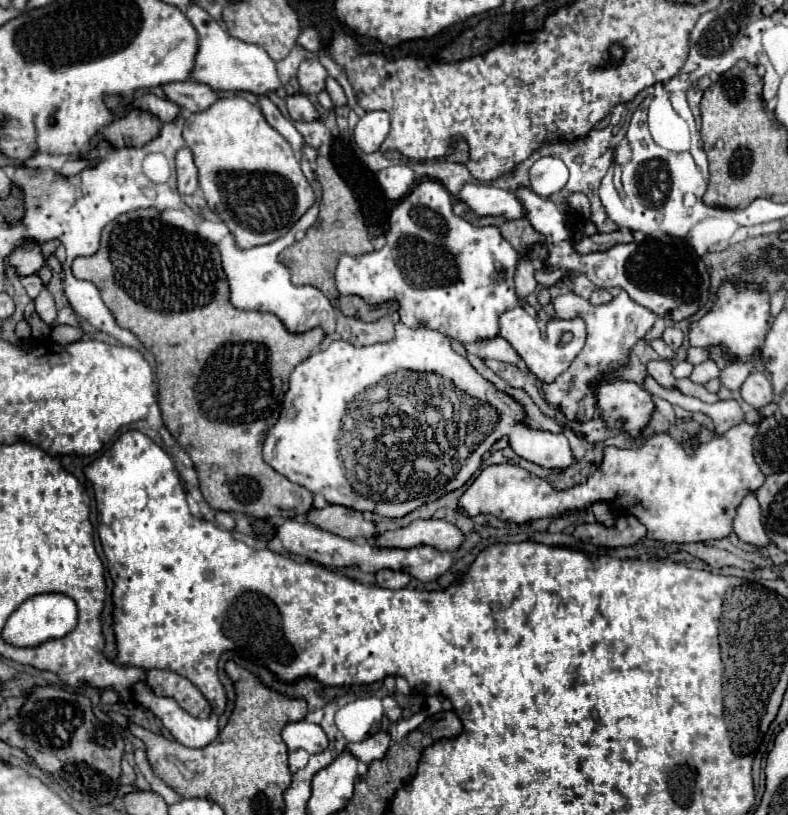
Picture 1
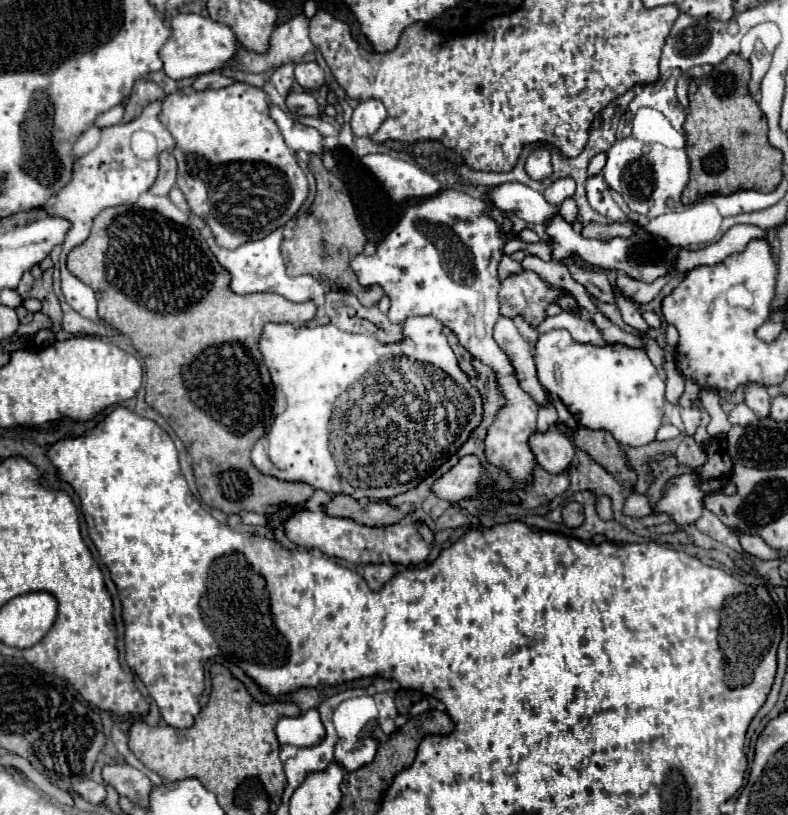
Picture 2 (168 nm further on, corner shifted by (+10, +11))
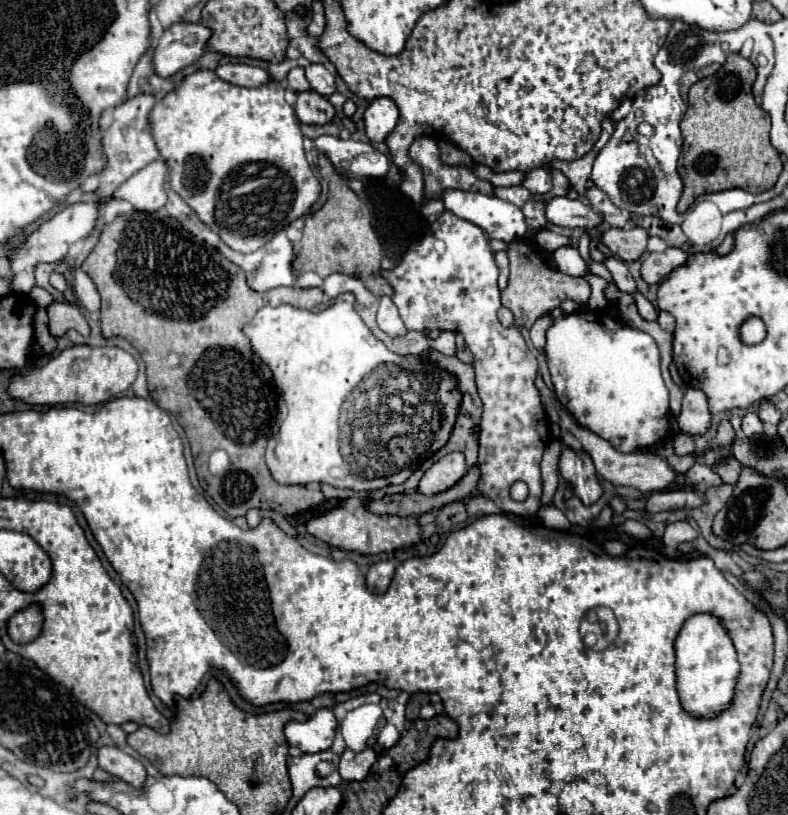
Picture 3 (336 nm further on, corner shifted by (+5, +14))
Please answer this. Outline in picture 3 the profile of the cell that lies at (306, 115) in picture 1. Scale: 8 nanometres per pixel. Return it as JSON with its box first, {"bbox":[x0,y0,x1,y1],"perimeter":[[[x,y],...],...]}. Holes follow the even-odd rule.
{"bbox":[295,90,335,124],"perimeter":[[[307,90],[297,94],[295,116],[299,118],[299,122],[305,122],[305,124],[327,124],[333,120],[335,108],[325,96],[313,90]]]}

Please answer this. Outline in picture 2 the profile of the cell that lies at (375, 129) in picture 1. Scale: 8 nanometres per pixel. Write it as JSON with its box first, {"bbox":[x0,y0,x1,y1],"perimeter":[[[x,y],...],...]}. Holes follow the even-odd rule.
{"bbox":[352,99,388,137],"perimeter":[[[368,99],[362,101],[352,115],[352,131],[360,137],[370,137],[378,131],[378,127],[384,123],[384,119],[388,117],[386,107],[378,101],[378,99]]]}

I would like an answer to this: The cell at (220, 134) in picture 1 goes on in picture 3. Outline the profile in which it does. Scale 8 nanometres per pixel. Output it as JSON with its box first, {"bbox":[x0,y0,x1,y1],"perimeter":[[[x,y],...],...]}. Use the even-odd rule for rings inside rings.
{"bbox":[151,70,321,252],"perimeter":[[[197,70],[193,74],[189,74],[173,92],[169,92],[163,100],[159,100],[155,104],[155,108],[151,110],[151,128],[153,128],[153,136],[155,142],[159,146],[161,156],[167,160],[169,164],[169,180],[171,180],[171,188],[197,212],[197,216],[213,230],[221,236],[221,240],[231,246],[237,252],[253,252],[259,250],[263,244],[267,244],[273,234],[277,234],[279,230],[287,228],[293,220],[297,220],[299,216],[303,216],[311,204],[319,198],[321,194],[321,184],[315,178],[315,174],[311,172],[307,160],[305,160],[305,152],[303,152],[303,134],[299,130],[293,106],[289,106],[283,98],[283,88],[279,82],[271,80],[263,86],[257,88],[243,88],[243,86],[233,86],[229,82],[223,82],[221,78],[217,78],[215,72],[211,70]]]}

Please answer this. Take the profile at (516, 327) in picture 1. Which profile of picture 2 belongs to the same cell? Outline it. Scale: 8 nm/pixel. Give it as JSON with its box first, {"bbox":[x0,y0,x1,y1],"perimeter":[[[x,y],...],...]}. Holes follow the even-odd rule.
{"bbox":[534,329,664,447],"perimeter":[[[554,329],[540,335],[540,341],[534,349],[534,361],[540,383],[552,397],[558,397],[568,407],[568,411],[578,419],[582,427],[610,431],[618,443],[630,447],[648,445],[656,439],[656,431],[664,417],[664,381],[658,377],[658,371],[644,349],[628,347],[622,343],[606,343],[602,347],[578,343],[566,329]]]}

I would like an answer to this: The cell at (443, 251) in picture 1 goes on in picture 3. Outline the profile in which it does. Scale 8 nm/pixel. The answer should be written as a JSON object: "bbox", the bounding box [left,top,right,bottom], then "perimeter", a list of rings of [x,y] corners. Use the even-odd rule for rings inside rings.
{"bbox":[381,210,549,516],"perimeter":[[[445,210],[423,234],[421,240],[413,242],[407,252],[401,256],[393,270],[381,270],[381,276],[393,286],[393,304],[399,310],[403,324],[409,330],[455,330],[465,338],[467,348],[475,354],[475,382],[479,396],[483,400],[483,420],[479,432],[479,468],[481,478],[477,488],[491,498],[503,512],[515,516],[533,516],[541,502],[541,472],[539,462],[549,442],[549,420],[543,412],[539,392],[535,388],[537,360],[525,346],[525,340],[519,328],[503,328],[497,320],[497,310],[501,308],[497,276],[499,268],[495,264],[495,252],[489,244],[489,236],[473,222],[457,218],[453,212]],[[513,482],[525,482],[529,486],[529,496],[525,502],[515,502],[509,498],[509,488]]]}

